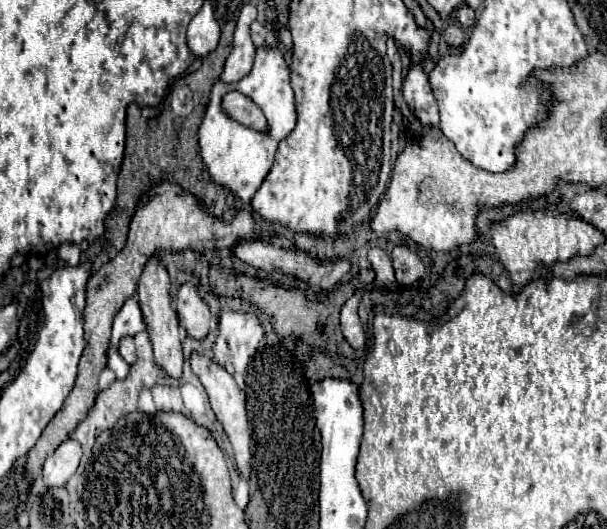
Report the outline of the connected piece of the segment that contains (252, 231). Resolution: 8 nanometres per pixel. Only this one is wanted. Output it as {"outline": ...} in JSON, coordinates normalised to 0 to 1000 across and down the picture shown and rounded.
{"outline":[[[265,342],[259,353],[252,353],[245,380],[239,388],[229,388],[216,422],[213,422],[213,448],[206,467],[193,478],[193,486],[171,499],[165,510],[148,524],[143,539],[143,580],[140,580],[140,660],[130,682],[130,705],[127,720],[110,747],[100,777],[87,788],[87,796],[71,811],[64,834],[58,845],[44,856],[41,890],[48,898],[68,898],[68,883],[77,860],[84,860],[104,830],[110,830],[130,796],[147,781],[147,773],[157,766],[157,750],[163,743],[160,720],[166,701],[176,690],[176,660],[180,660],[180,637],[183,637],[183,611],[193,595],[196,580],[222,554],[229,520],[236,516],[236,501],[252,478],[262,474],[298,474],[298,471],[377,471],[394,456],[420,456],[433,452],[423,437],[423,418],[414,399],[397,395],[384,406],[381,418],[367,418],[364,410],[344,406],[338,399],[338,388],[315,365],[301,361],[298,350]]]}

